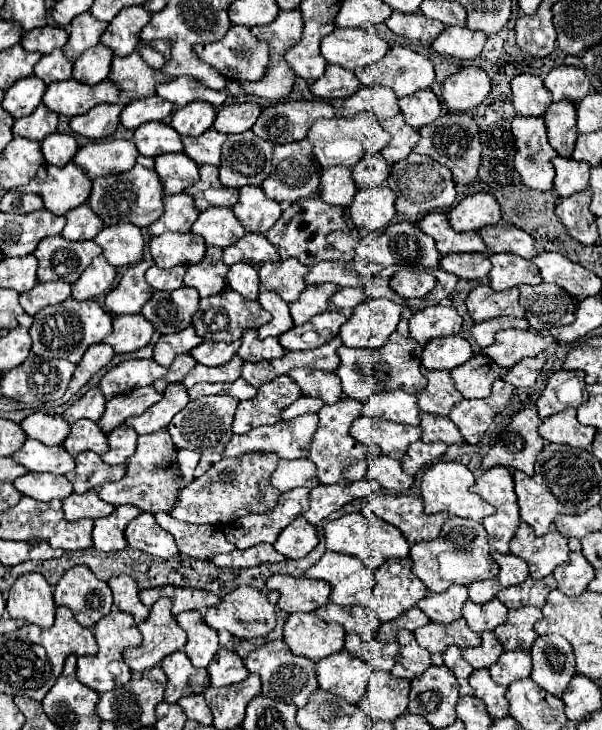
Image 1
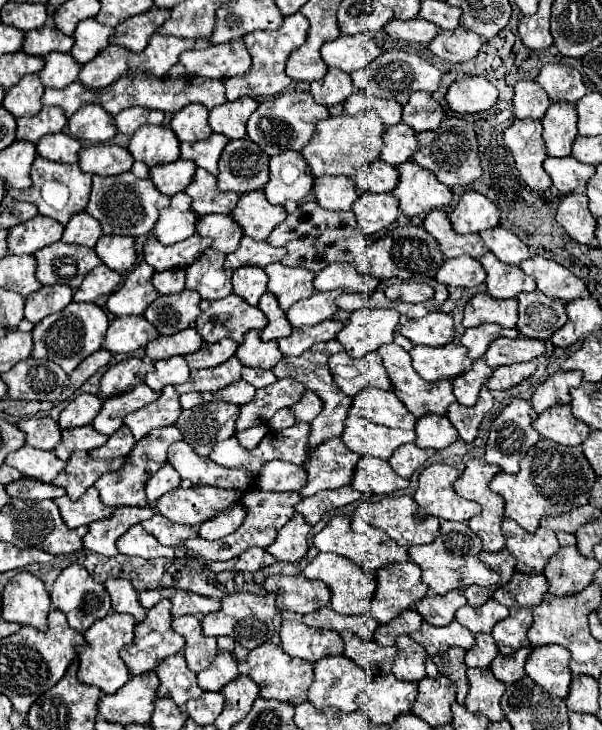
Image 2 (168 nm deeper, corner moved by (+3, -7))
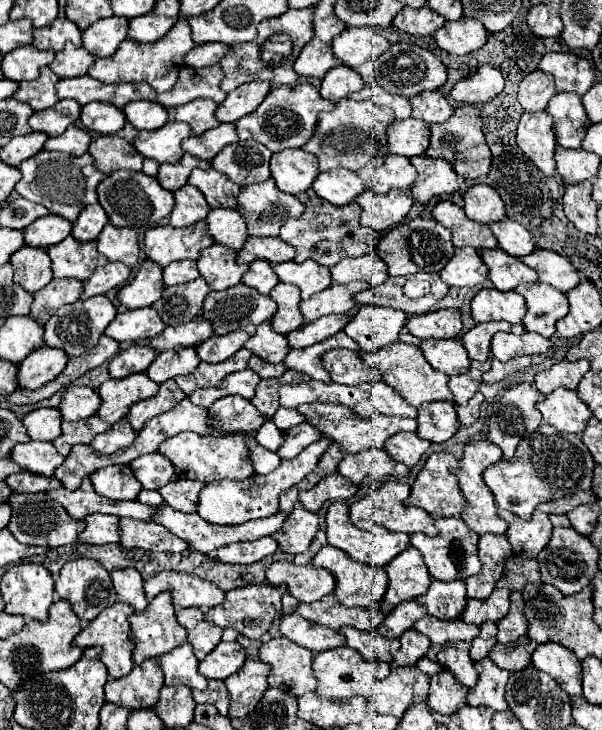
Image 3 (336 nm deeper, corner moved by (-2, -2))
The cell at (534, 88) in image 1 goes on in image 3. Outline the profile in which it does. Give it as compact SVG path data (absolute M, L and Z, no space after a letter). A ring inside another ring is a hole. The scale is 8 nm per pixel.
M535 70L535 72L527 74L519 84L517 98L519 98L525 112L545 110L553 96L555 96L553 80L551 80L551 76L547 76L541 70Z

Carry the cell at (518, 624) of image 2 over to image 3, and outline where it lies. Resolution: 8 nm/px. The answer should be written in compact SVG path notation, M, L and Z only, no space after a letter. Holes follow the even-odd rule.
M511 592L511 610L509 614L497 622L499 634L497 634L497 642L501 644L513 644L517 638L527 634L529 622L525 618L525 602L523 602L523 594L521 592Z

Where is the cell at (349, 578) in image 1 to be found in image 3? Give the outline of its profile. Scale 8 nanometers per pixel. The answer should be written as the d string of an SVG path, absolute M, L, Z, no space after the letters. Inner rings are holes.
M325 546L323 550L319 550L313 558L313 566L315 568L325 568L335 576L335 596L343 606L363 606L369 610L379 610L379 604L383 600L383 594L387 590L387 574L383 568L371 566L371 564L359 564L355 560L351 560L343 550L335 548L335 546Z

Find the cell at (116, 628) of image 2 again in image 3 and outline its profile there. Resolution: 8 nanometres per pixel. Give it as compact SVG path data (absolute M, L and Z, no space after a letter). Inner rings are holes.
M117 602L115 606L103 610L95 620L91 620L75 638L75 644L79 648L87 648L87 646L99 646L103 652L99 654L99 660L107 666L107 672L111 678L123 678L133 670L133 642L129 640L129 616L135 610L125 604L125 602Z

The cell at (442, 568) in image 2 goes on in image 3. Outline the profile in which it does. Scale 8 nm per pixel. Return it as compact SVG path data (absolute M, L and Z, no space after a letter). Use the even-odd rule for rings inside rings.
M435 518L435 526L439 528L439 534L435 538L429 538L425 534L411 534L411 546L415 546L429 568L429 574L435 580L449 582L449 580L465 580L469 576L475 576L481 572L481 560L477 556L477 542L479 534L471 532L467 524L461 518Z

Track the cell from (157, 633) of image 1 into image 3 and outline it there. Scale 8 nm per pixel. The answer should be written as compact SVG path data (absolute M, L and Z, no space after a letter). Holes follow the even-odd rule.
M161 592L143 610L129 616L131 638L135 642L133 660L141 664L147 658L159 658L187 640L187 630L179 626L171 602L171 594Z

